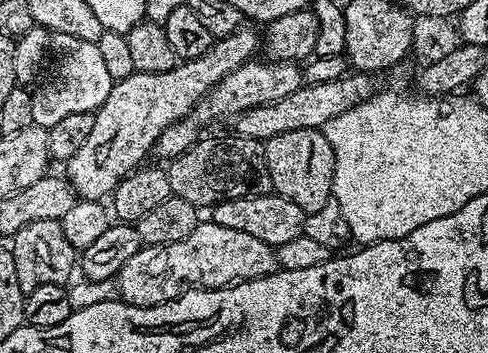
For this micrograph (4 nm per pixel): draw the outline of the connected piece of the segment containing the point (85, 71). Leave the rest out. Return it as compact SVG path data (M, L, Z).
M69 35L59 36L58 47L59 43L64 52L60 55L60 64L57 65L52 80L45 87L37 86L32 91L34 124L45 129L58 125L58 121L66 117L74 117L74 113L99 111L106 97L110 97L110 89L113 85L113 79L106 69L98 43L82 41L78 37Z

